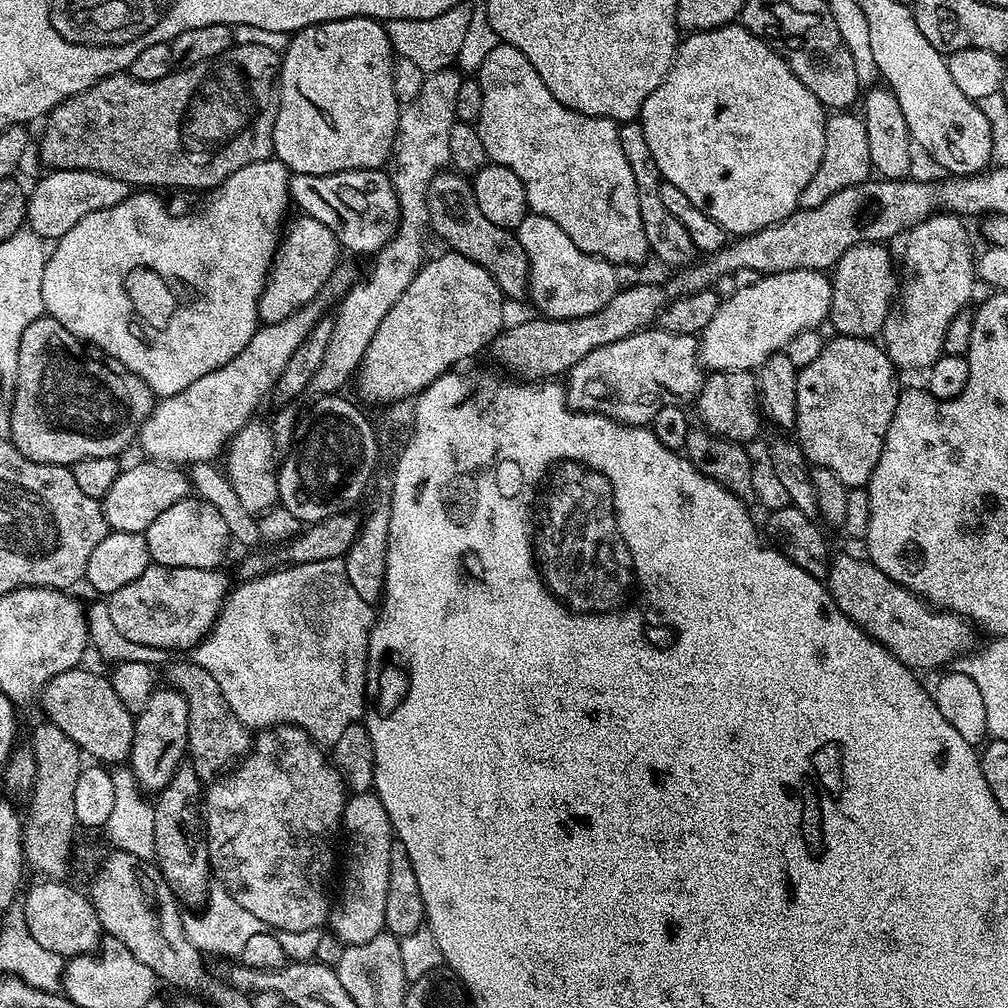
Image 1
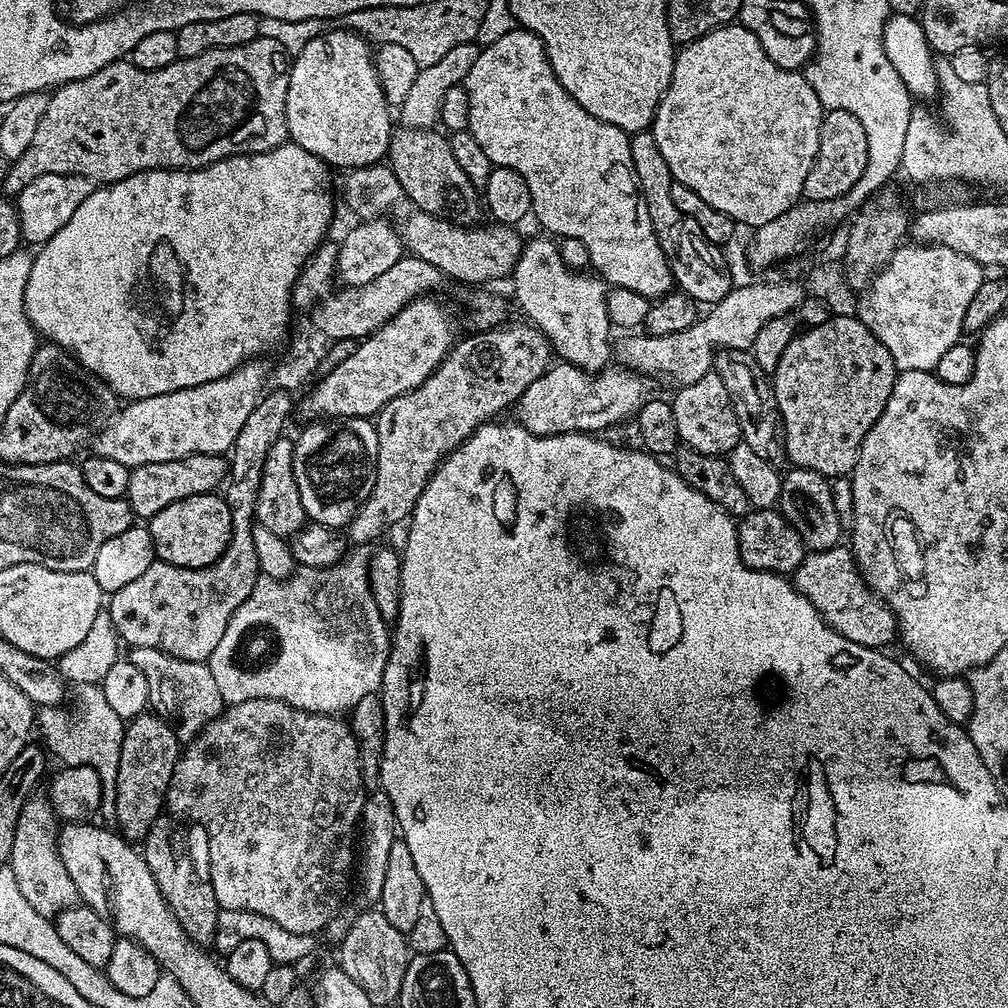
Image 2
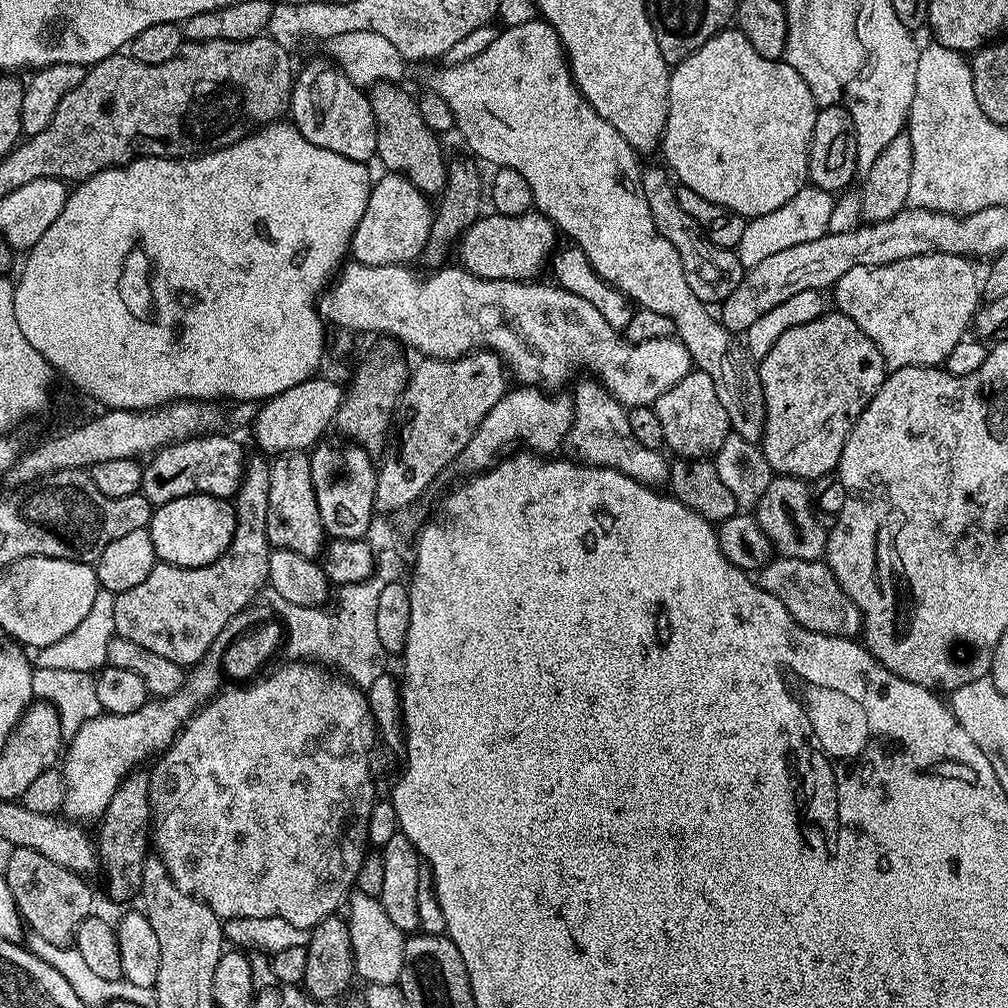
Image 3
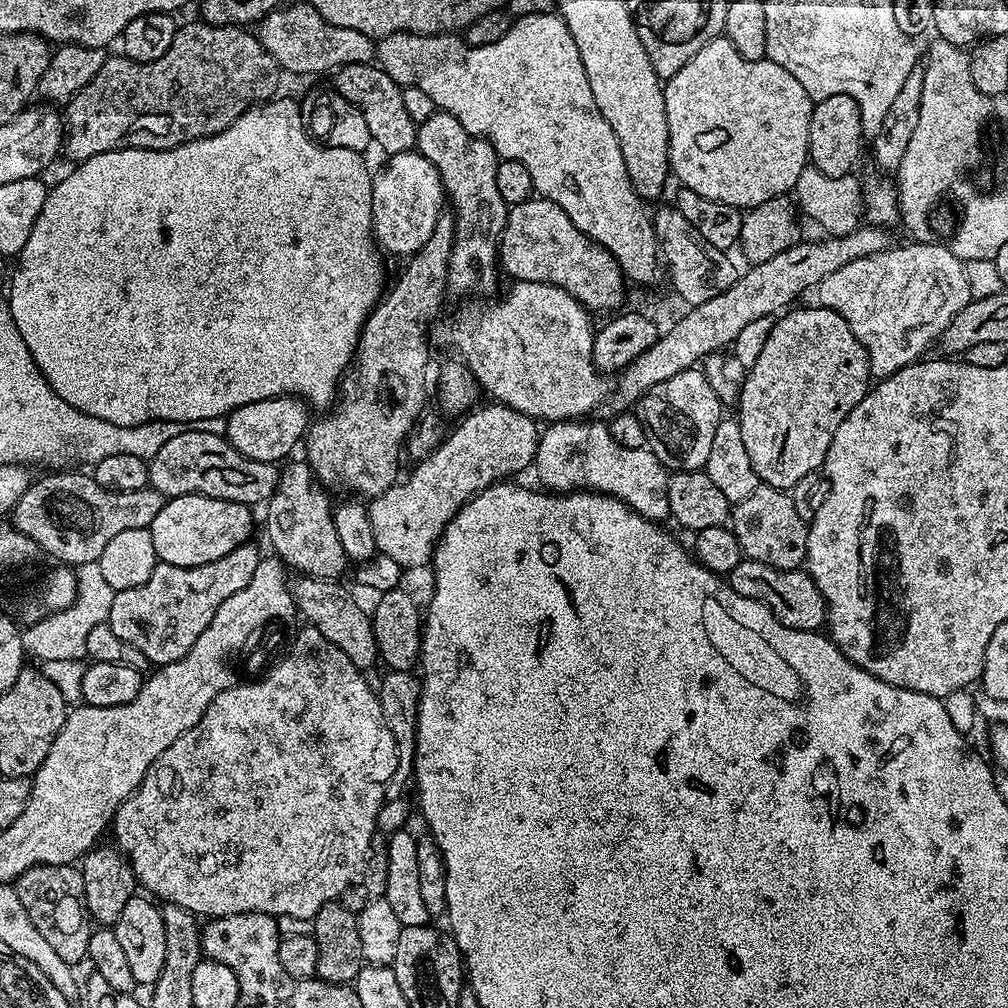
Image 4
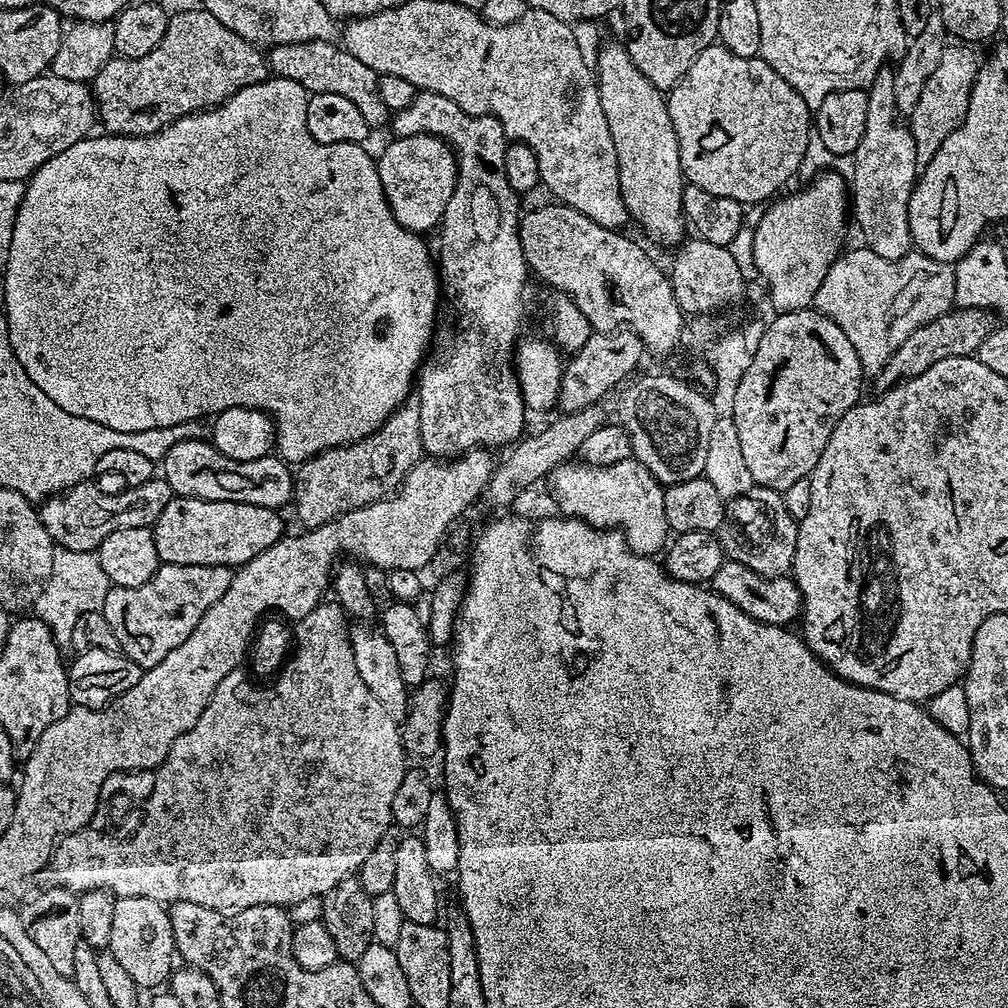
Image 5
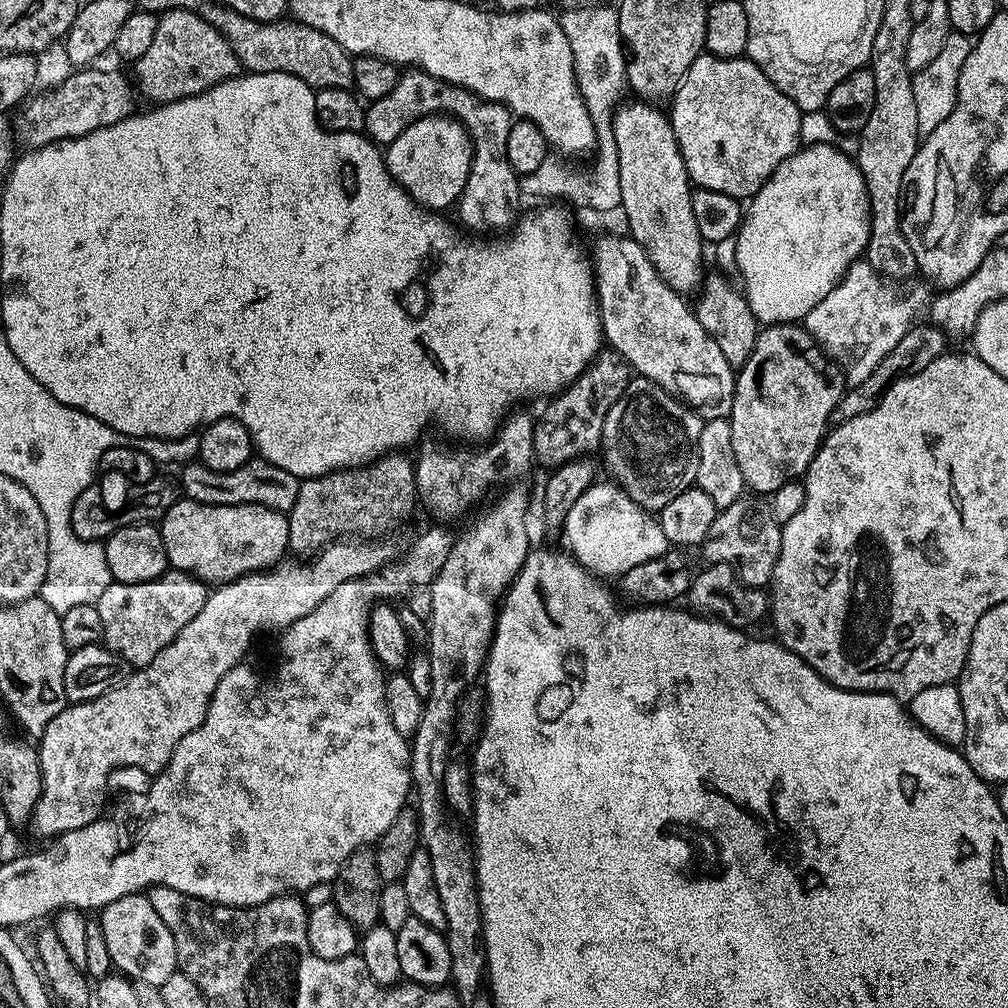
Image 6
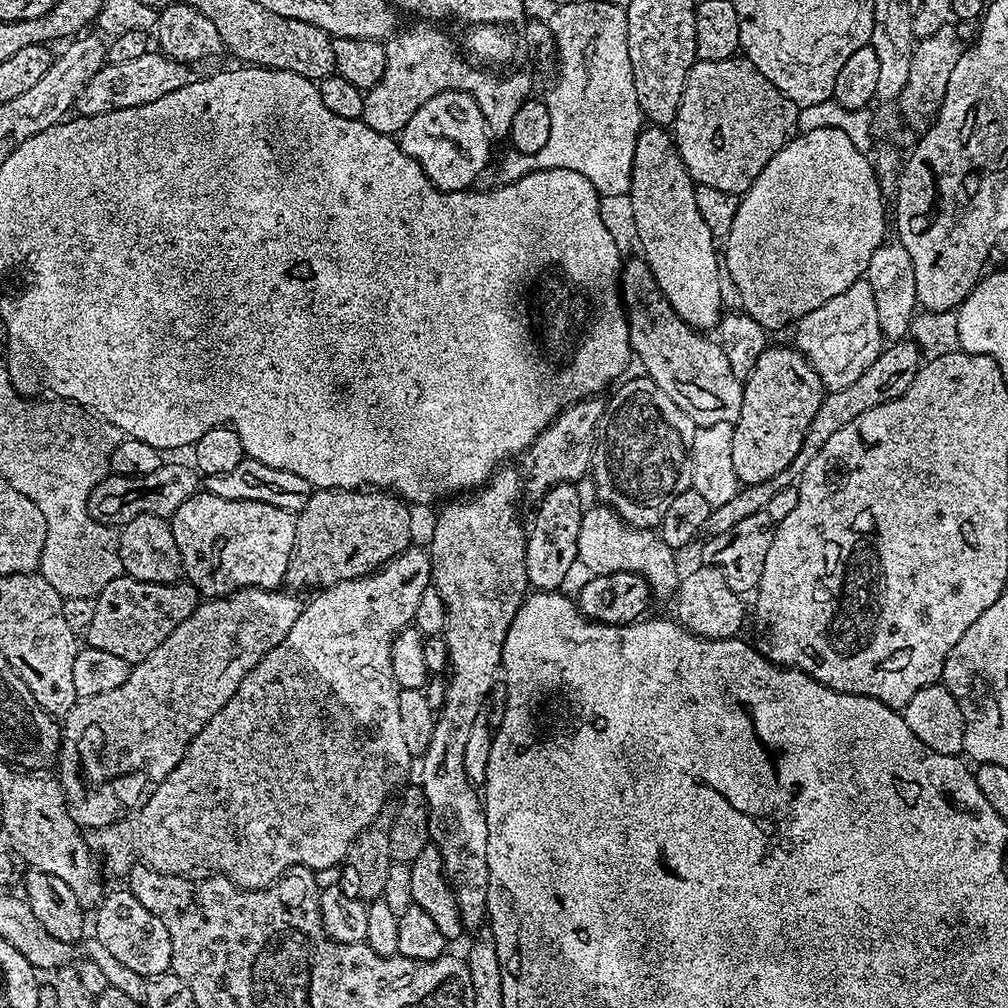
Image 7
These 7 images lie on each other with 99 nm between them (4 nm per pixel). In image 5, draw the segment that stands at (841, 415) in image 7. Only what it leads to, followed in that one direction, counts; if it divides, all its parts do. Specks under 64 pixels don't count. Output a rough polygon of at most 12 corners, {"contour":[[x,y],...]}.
{"contour":[[953,307],[920,324],[875,373],[880,394],[942,358],[976,356],[997,326]]}

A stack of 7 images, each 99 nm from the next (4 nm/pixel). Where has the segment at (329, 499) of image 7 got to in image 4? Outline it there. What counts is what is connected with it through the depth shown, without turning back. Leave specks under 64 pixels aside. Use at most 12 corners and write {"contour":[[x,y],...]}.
{"contour":[[455,216],[364,321],[336,412],[311,425],[325,489],[381,496],[424,408],[428,316]]}

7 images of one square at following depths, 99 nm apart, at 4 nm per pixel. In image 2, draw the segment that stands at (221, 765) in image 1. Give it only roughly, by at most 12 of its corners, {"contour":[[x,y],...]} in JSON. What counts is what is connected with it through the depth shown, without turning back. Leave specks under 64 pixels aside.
{"contour":[[129,647],[148,708],[195,740],[224,711],[205,661]]}

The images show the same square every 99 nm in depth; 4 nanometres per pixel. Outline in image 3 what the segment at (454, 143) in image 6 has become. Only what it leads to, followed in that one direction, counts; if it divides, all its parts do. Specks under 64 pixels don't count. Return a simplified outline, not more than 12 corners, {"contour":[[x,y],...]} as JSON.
{"contour":[[399,174],[371,185],[350,256],[368,268],[421,259],[429,197]]}

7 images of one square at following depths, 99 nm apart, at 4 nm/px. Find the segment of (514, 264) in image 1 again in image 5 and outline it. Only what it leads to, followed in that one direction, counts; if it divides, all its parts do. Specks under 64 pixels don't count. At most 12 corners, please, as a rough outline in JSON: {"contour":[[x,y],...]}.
{"contour":[[339,43],[267,49],[273,77],[350,98],[369,129],[390,113],[380,76]]}

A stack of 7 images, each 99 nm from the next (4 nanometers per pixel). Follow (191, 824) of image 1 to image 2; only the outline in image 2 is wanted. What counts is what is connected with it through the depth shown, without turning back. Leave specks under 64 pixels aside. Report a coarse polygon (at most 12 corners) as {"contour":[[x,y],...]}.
{"contour":[[160,815],[142,855],[162,898],[195,944],[215,941],[222,909]]}

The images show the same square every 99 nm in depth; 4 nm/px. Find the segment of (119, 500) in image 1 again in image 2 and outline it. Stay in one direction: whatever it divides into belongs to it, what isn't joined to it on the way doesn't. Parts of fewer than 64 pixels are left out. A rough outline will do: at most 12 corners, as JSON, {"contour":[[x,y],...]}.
{"contour":[[223,455],[132,469],[126,499],[151,518],[225,480]]}

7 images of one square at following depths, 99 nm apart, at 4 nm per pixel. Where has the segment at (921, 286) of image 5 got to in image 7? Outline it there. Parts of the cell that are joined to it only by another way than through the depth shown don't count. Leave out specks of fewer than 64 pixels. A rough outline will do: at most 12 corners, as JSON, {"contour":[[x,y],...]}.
{"contour":[[864,278],[801,316],[796,351],[829,389],[886,344]]}

